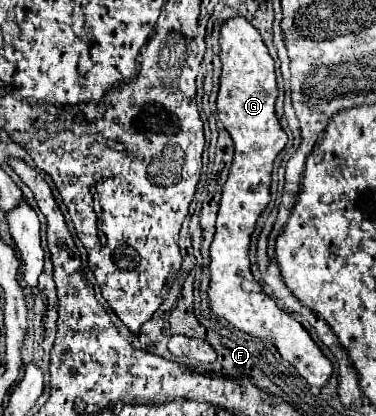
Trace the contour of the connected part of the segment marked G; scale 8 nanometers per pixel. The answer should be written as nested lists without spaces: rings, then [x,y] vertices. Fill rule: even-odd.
[[[229,18],[219,30],[221,44],[221,84],[217,94],[217,112],[225,130],[235,144],[235,158],[229,168],[229,178],[223,186],[217,230],[210,247],[209,262],[209,310],[211,316],[225,318],[231,326],[257,338],[271,340],[281,354],[311,386],[325,386],[333,368],[329,358],[311,340],[309,332],[287,312],[283,312],[275,300],[261,298],[261,288],[251,276],[249,245],[255,230],[257,216],[269,204],[271,170],[277,154],[287,144],[287,134],[275,116],[277,82],[273,58],[261,40],[261,34],[243,18]]]

